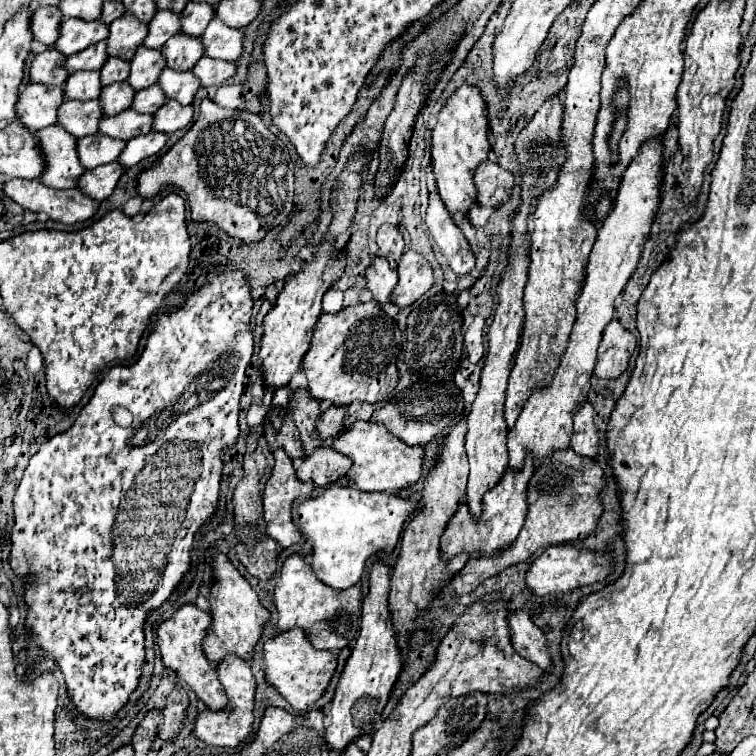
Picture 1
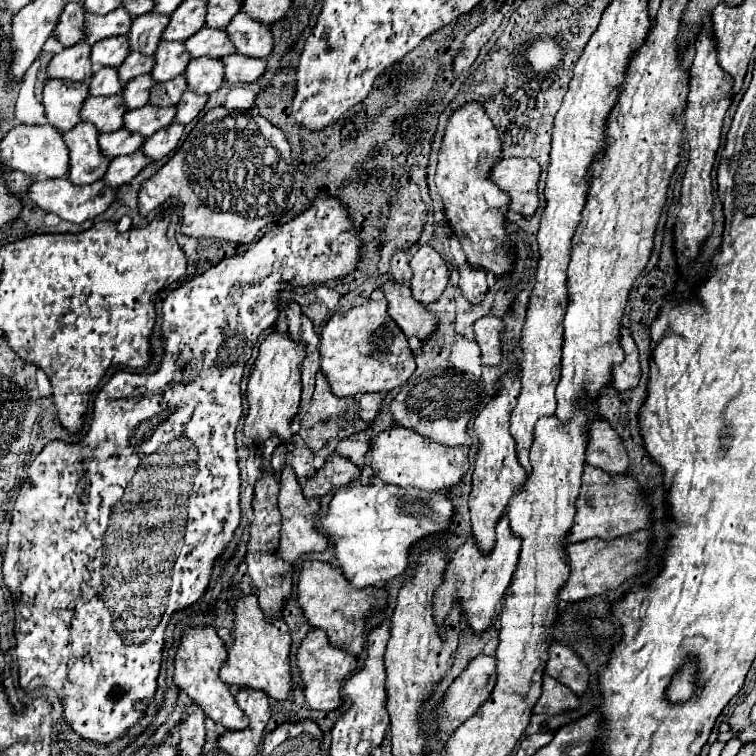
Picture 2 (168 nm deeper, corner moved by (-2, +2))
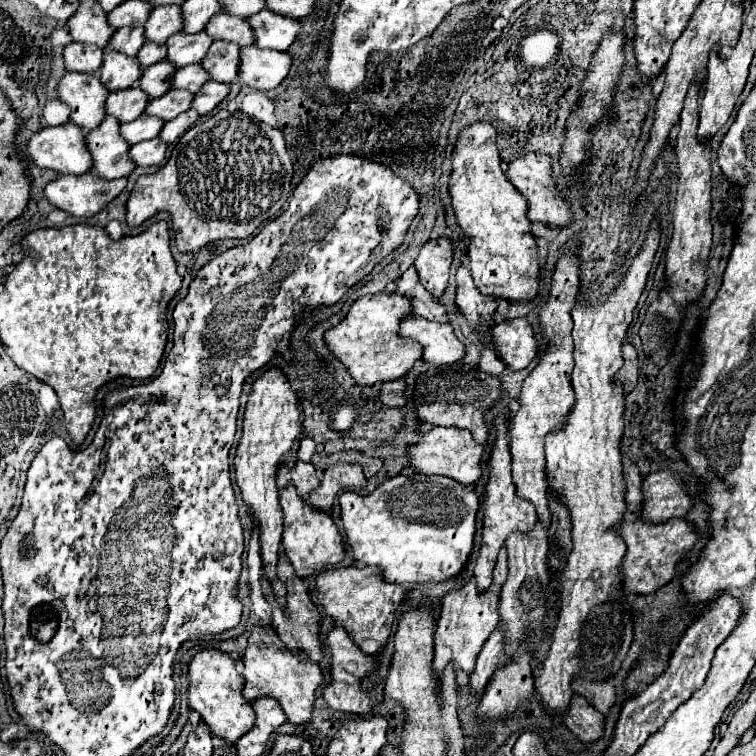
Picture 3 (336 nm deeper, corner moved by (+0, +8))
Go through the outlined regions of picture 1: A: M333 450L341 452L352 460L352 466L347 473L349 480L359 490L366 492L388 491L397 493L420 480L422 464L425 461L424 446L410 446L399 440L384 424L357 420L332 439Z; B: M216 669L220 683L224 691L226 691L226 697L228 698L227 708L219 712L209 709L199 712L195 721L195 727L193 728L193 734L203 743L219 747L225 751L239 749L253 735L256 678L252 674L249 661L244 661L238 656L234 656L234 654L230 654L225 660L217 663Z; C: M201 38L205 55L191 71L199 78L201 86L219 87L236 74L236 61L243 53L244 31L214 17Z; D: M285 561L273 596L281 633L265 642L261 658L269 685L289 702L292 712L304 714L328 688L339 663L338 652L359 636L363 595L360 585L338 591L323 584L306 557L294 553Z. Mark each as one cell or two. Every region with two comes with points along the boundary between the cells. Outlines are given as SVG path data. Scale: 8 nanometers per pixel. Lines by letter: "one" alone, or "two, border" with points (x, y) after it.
A: one
B: one
C: two, border (204, 55), (220, 59), (235, 61)
D: two, border (281, 631), (299, 627), (309, 641), (318, 649), (329, 649), (337, 652)

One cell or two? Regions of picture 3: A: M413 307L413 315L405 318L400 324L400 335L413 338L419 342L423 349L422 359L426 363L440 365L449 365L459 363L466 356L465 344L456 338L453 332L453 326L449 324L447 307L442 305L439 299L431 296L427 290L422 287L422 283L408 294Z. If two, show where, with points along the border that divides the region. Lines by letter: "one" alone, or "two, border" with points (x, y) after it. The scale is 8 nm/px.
A: two, border (414, 314), (416, 313), (433, 321), (448, 323)

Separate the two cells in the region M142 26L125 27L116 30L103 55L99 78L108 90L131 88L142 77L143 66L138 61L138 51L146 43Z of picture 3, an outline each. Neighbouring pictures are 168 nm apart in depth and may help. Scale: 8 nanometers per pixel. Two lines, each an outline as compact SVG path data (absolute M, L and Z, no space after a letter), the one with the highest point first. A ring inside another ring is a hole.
M142 26L120 28L114 33L113 39L110 39L107 50L117 50L127 56L137 57L146 41Z
M106 50L98 75L108 90L117 91L137 85L142 77L142 71L143 66L138 57L127 56L117 50Z

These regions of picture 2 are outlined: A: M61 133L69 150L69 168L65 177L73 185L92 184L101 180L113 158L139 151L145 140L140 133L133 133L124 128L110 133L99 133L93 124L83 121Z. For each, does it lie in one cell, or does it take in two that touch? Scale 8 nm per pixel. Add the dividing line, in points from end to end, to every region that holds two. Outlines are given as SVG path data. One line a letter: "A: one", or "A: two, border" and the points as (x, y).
A: two, border (99, 133), (96, 139), (98, 147), (100, 152), (110, 161)

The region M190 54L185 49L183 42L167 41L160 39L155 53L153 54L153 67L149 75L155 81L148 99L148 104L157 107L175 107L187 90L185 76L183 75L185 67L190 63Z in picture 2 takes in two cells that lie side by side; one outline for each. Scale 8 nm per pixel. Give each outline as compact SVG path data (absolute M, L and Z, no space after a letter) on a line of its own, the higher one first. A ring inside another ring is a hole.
M160 39L153 54L153 67L149 75L155 82L172 80L183 75L190 60L183 42Z
M184 75L164 82L155 82L150 91L148 104L160 108L175 107L186 90Z

